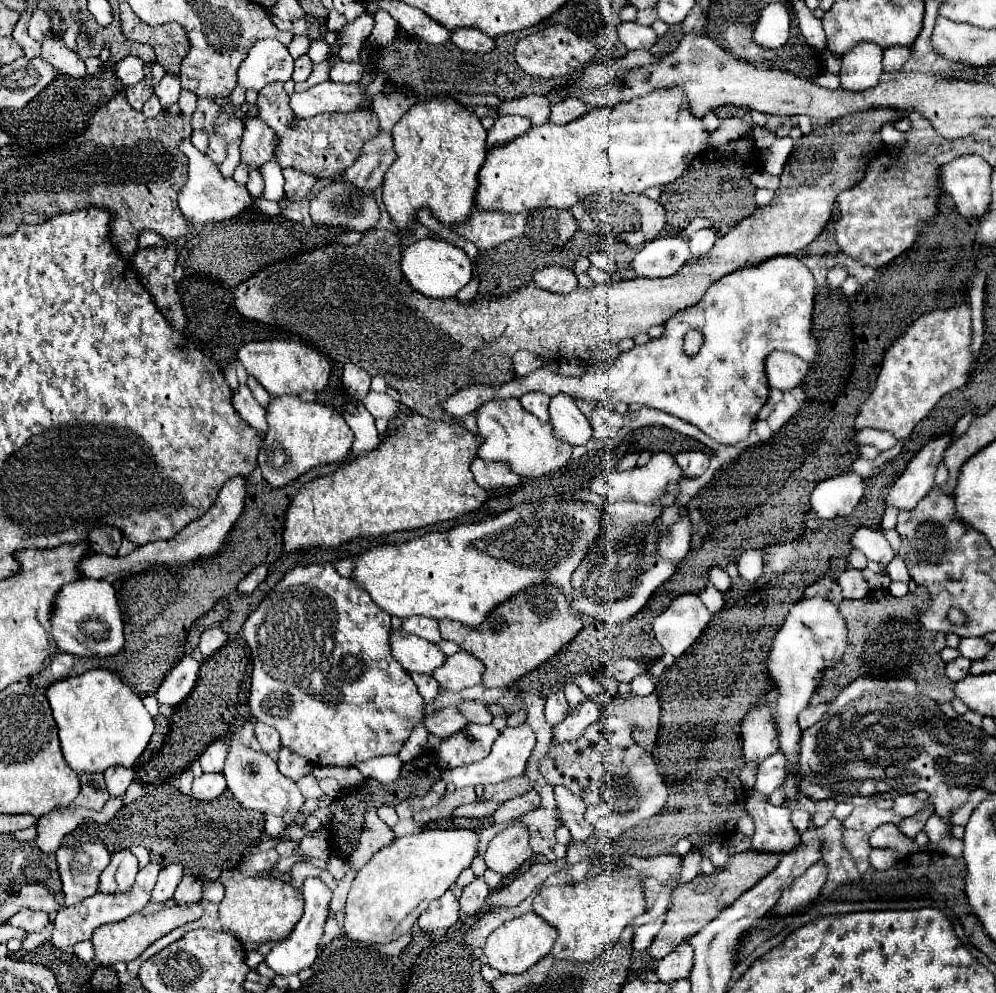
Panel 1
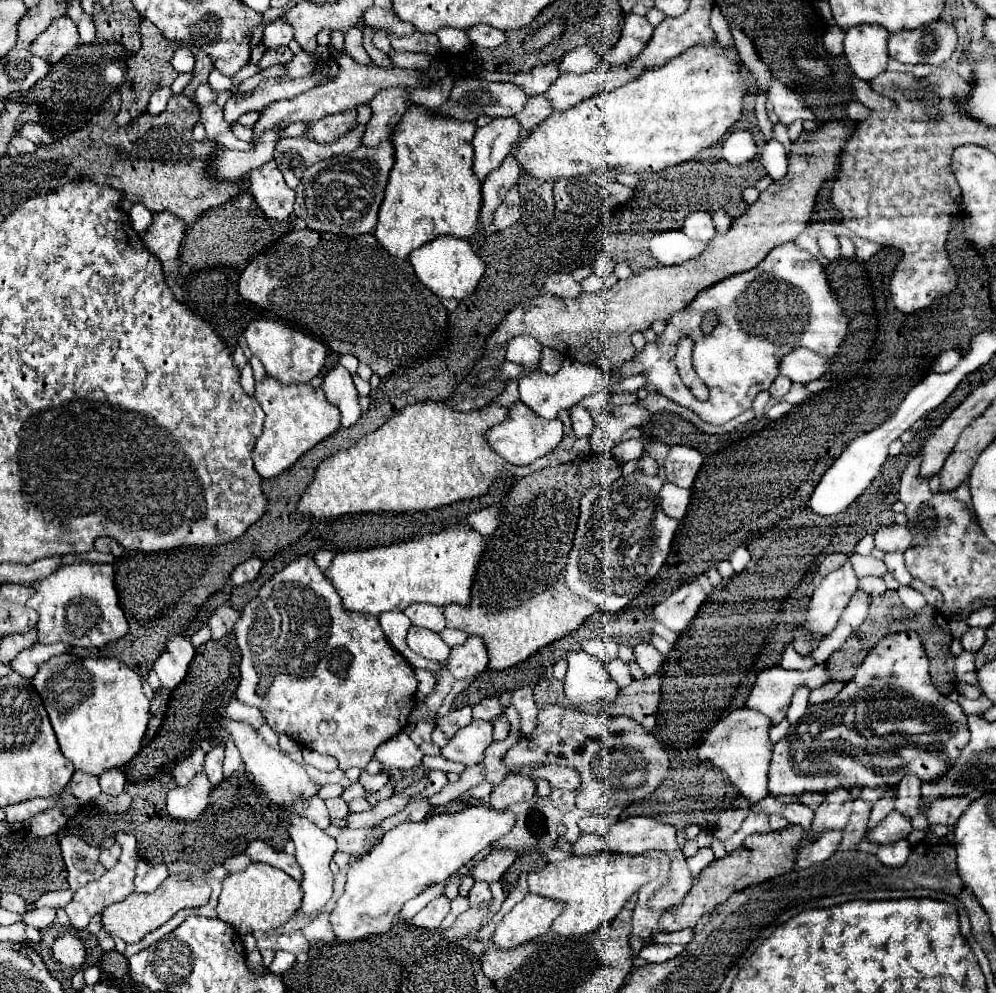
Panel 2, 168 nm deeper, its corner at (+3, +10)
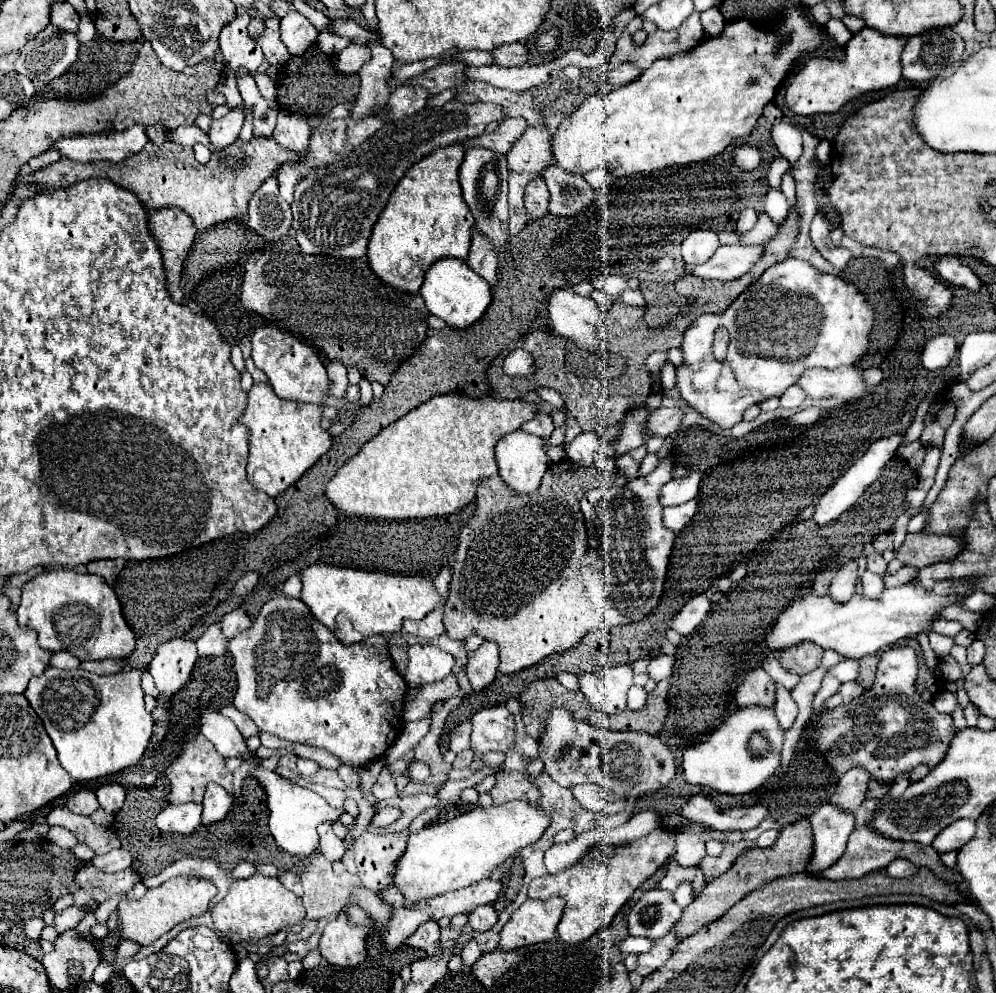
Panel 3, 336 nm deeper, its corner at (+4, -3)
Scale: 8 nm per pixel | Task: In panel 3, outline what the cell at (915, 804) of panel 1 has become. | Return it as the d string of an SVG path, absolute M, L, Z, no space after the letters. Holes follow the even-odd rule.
M956 820L954 824L944 828L944 832L940 832L936 836L932 846L940 854L950 852L950 850L960 850L968 840L974 838L974 832L976 832L976 822L974 820Z

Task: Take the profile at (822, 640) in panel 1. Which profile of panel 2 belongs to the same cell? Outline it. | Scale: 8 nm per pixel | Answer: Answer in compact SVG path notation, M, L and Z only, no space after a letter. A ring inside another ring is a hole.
M847 561L841 569L829 573L829 575L819 583L819 587L815 589L815 595L811 595L811 599L809 599L809 605L807 605L807 609L805 609L805 621L803 621L803 625L801 625L801 627L813 637L811 641L815 641L815 637L825 637L825 635L829 635L829 633L835 629L835 625L837 625L839 617L841 617L841 611L849 605L849 599L853 597L855 591L857 591L857 577L855 577L855 573L853 573L849 561Z

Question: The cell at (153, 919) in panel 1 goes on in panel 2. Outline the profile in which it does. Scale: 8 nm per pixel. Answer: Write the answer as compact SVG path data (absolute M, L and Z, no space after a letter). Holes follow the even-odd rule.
M169 875L155 893L149 893L149 895L133 893L125 901L109 905L101 913L101 931L105 935L123 939L125 943L137 943L147 933L151 933L157 927L161 927L163 923L167 923L177 911L205 905L209 901L209 895L211 895L211 887L205 883L205 879L187 877L187 875Z

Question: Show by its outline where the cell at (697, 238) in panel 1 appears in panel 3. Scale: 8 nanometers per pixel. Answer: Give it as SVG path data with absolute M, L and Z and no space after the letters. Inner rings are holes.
M694 230L682 242L682 258L688 266L704 264L718 250L718 234L712 230Z

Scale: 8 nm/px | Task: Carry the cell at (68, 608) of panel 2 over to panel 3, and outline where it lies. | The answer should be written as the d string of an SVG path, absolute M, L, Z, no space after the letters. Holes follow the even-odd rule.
M68 568L42 572L22 588L18 624L38 632L38 644L50 652L66 650L80 660L124 660L134 652L136 636L128 628L116 592L102 576L76 574Z

